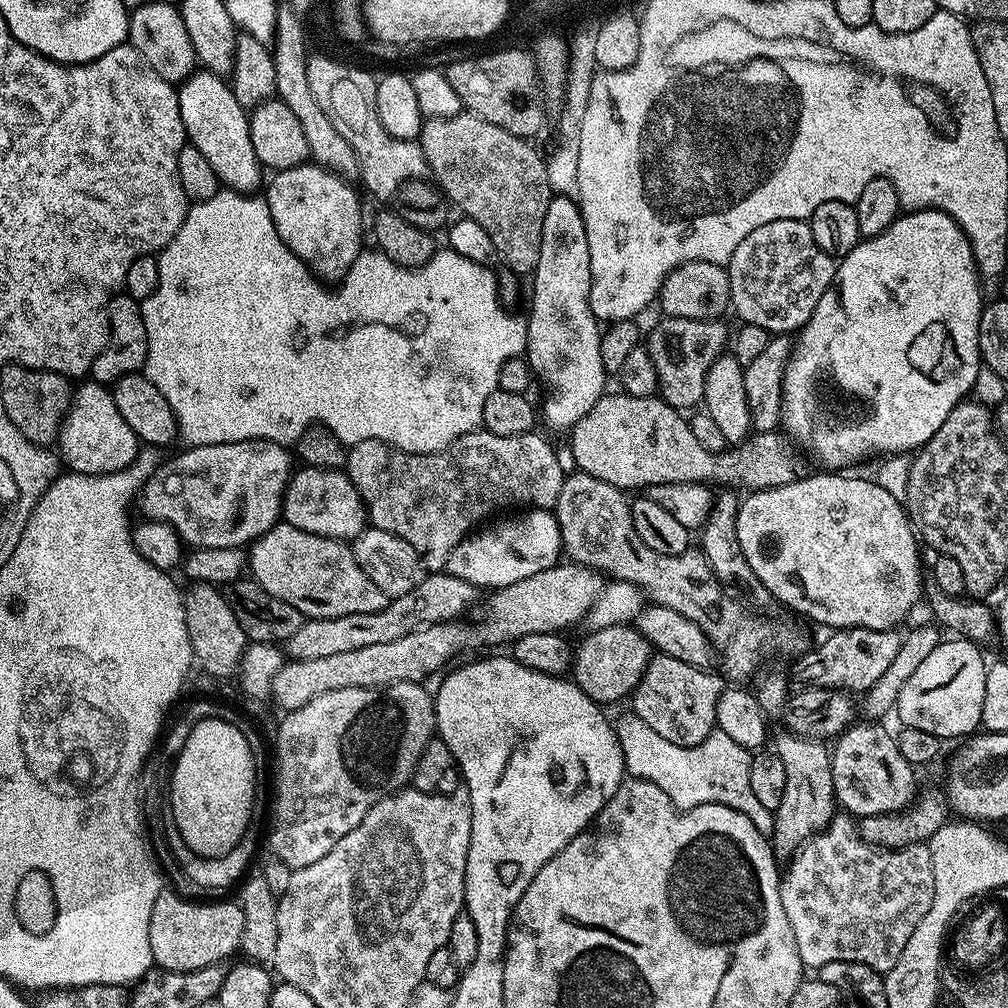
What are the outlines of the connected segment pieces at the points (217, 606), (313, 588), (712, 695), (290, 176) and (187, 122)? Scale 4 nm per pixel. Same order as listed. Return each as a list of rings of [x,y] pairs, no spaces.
[[[196,582],[189,592],[183,593],[186,630],[190,634],[192,655],[212,676],[226,676],[237,669],[240,655],[246,647],[246,637],[234,610],[228,605],[228,597],[215,584]]]
[[[286,522],[276,523],[250,548],[250,572],[257,584],[274,598],[290,602],[306,618],[338,618],[342,614],[374,614],[388,605],[389,596],[358,566],[345,541],[310,534]]]
[[[653,655],[630,693],[631,711],[636,712],[650,730],[662,734],[662,738],[670,742],[687,748],[701,744],[716,728],[716,699],[722,691],[721,677],[710,673],[686,662],[678,662],[673,656]]]
[[[305,162],[292,169],[282,168],[273,176],[276,177],[268,184],[266,199],[278,238],[286,242],[288,249],[308,267],[316,280],[343,281],[361,254],[360,235],[364,232],[364,216],[351,185],[315,162]]]
[[[207,70],[197,71],[179,85],[180,113],[187,139],[214,166],[221,185],[239,194],[255,193],[260,184],[262,165],[254,152],[250,134],[250,116],[234,98],[231,87],[221,77]]]

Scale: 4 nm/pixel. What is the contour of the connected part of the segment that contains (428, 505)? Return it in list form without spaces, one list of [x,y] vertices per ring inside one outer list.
[[[477,430],[458,438],[441,452],[403,452],[382,440],[363,440],[347,449],[346,471],[364,499],[371,527],[386,530],[410,542],[420,555],[420,563],[429,573],[436,574],[447,565],[454,546],[464,540],[474,526],[487,521],[491,512],[508,508],[511,504],[528,504],[524,506],[536,510],[555,509],[558,494],[562,494],[565,474],[558,464],[557,449],[552,449],[538,432],[533,430],[523,432],[521,436],[503,436]]]

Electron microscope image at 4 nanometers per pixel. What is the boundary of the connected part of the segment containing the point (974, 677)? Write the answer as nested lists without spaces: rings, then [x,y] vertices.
[[[967,638],[945,639],[922,661],[896,699],[894,712],[900,715],[899,723],[903,727],[926,730],[926,734],[939,736],[944,742],[955,736],[967,738],[981,727],[988,669],[986,659],[976,648],[979,647]]]

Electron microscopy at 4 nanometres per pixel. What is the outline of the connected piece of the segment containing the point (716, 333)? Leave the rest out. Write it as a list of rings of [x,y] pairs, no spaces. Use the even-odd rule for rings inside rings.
[[[669,316],[660,318],[653,326],[652,333],[649,336],[647,333],[646,349],[657,374],[658,395],[671,408],[692,410],[703,401],[704,373],[721,351],[720,343],[724,340],[722,325],[720,322]]]

